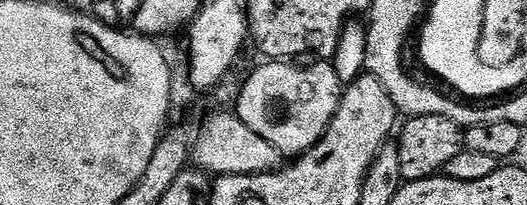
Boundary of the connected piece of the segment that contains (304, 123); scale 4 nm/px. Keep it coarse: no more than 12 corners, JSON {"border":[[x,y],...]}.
{"border":[[266,61],[236,113],[284,157],[322,140],[342,103],[333,62]]}

